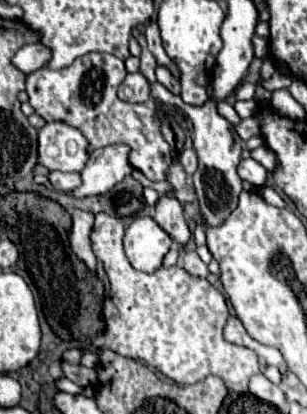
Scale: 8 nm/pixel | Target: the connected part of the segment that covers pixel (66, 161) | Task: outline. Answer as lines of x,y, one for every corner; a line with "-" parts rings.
51,122
39,130
39,156
37,162
49,172
81,172
89,160
89,140
79,128
65,122

